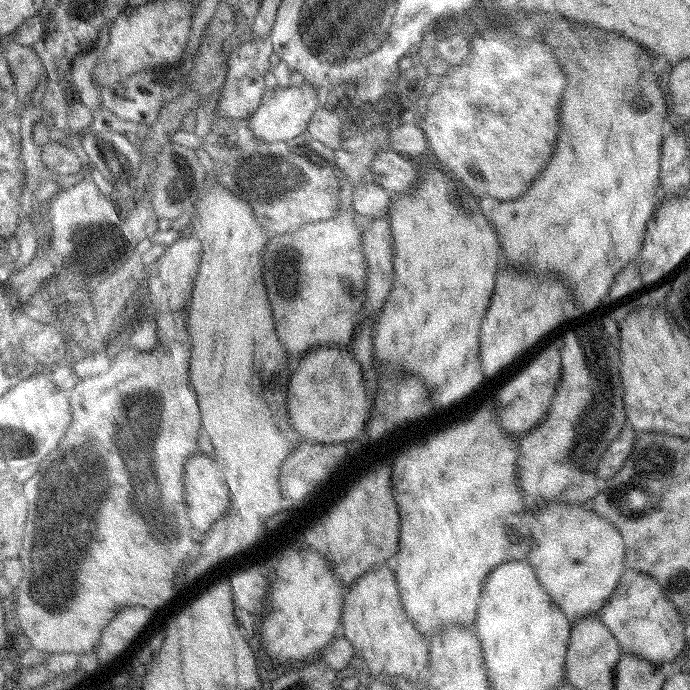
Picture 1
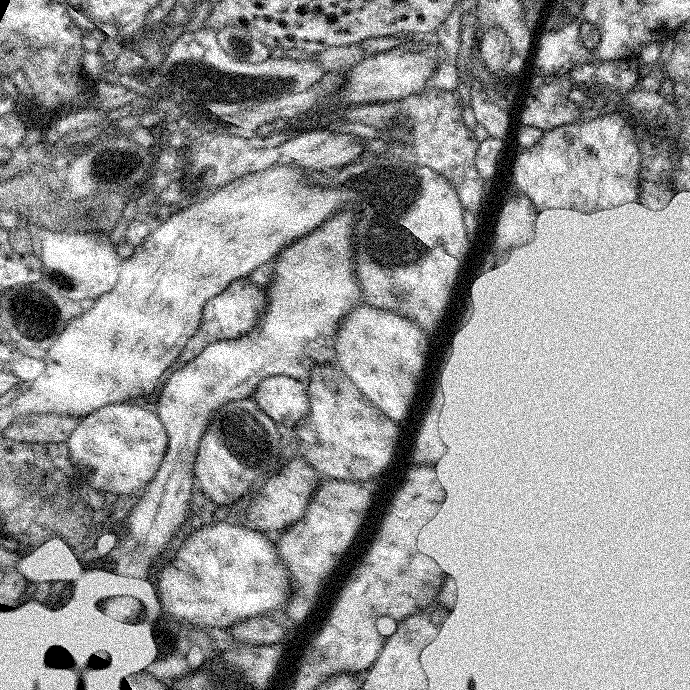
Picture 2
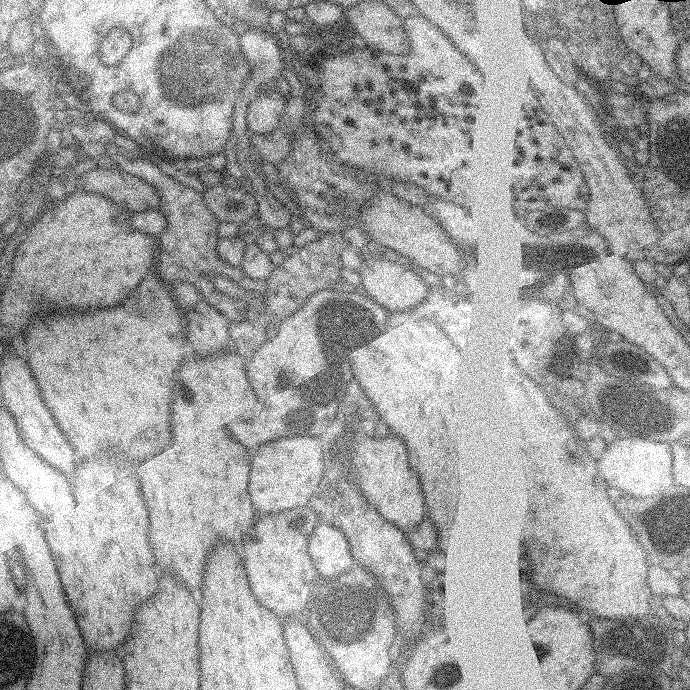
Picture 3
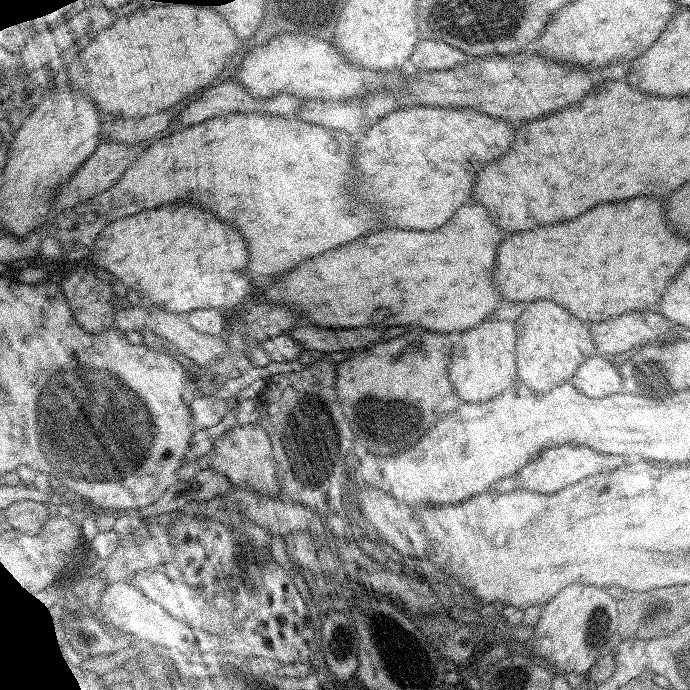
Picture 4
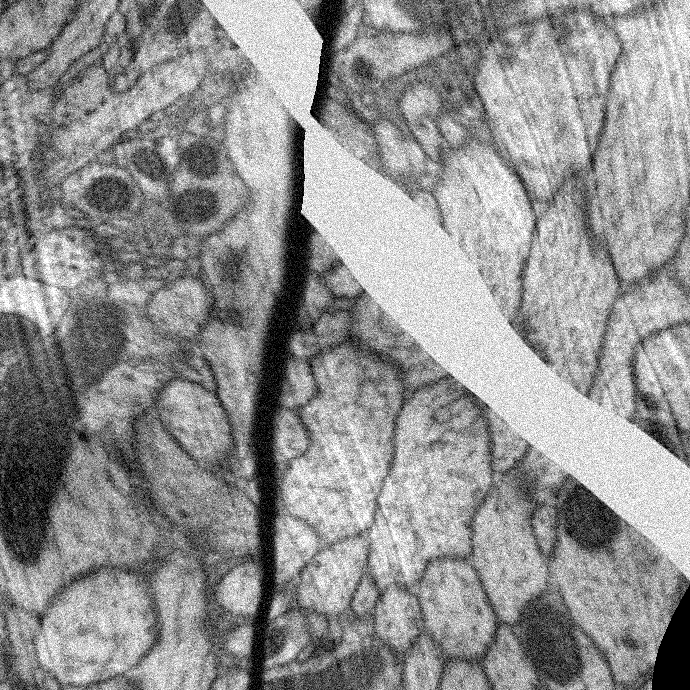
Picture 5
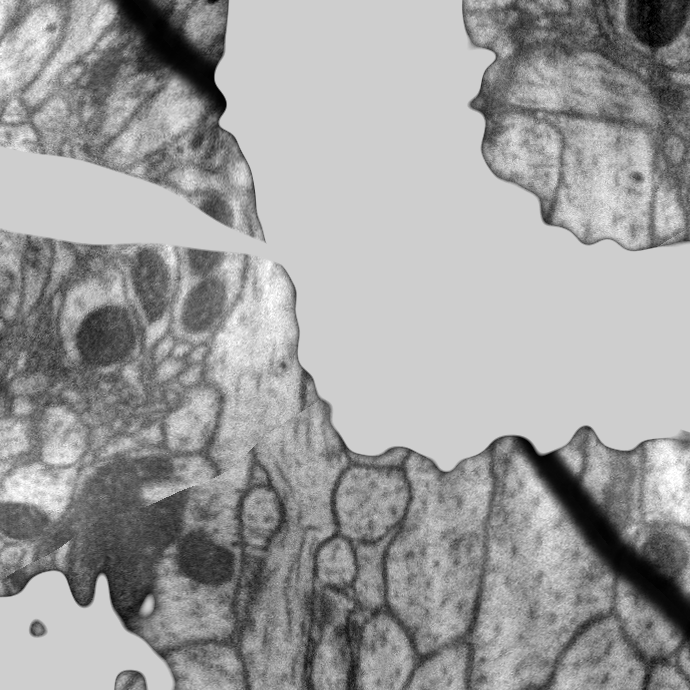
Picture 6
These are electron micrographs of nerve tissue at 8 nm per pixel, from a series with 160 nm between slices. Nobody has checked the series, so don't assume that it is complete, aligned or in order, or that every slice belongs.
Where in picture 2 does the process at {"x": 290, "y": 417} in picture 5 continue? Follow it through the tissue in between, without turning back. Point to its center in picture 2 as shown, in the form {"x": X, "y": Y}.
{"x": 356, "y": 433}

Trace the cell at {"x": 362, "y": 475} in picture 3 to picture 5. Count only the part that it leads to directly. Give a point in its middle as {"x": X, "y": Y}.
{"x": 194, "y": 419}

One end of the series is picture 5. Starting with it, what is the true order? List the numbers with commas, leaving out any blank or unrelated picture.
5, 6, 1, 4, 2, 3

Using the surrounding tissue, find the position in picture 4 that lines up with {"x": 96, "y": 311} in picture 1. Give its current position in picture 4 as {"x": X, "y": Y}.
{"x": 459, "y": 636}

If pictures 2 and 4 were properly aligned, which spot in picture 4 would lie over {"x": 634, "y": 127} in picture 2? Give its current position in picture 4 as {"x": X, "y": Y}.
{"x": 115, "y": 231}

